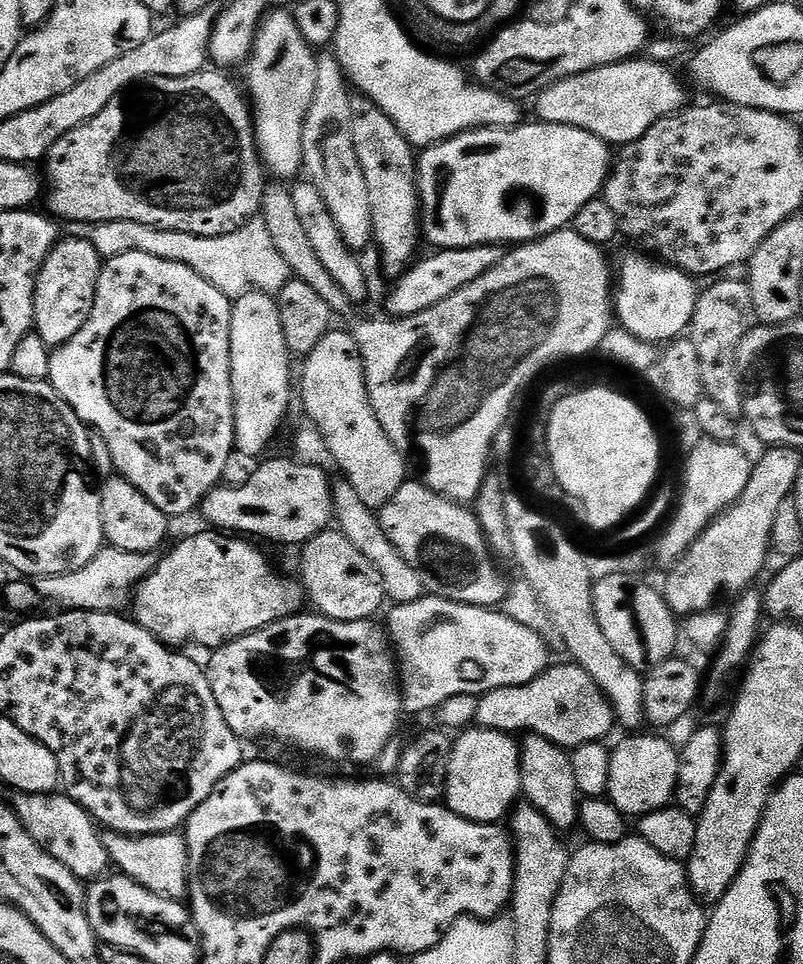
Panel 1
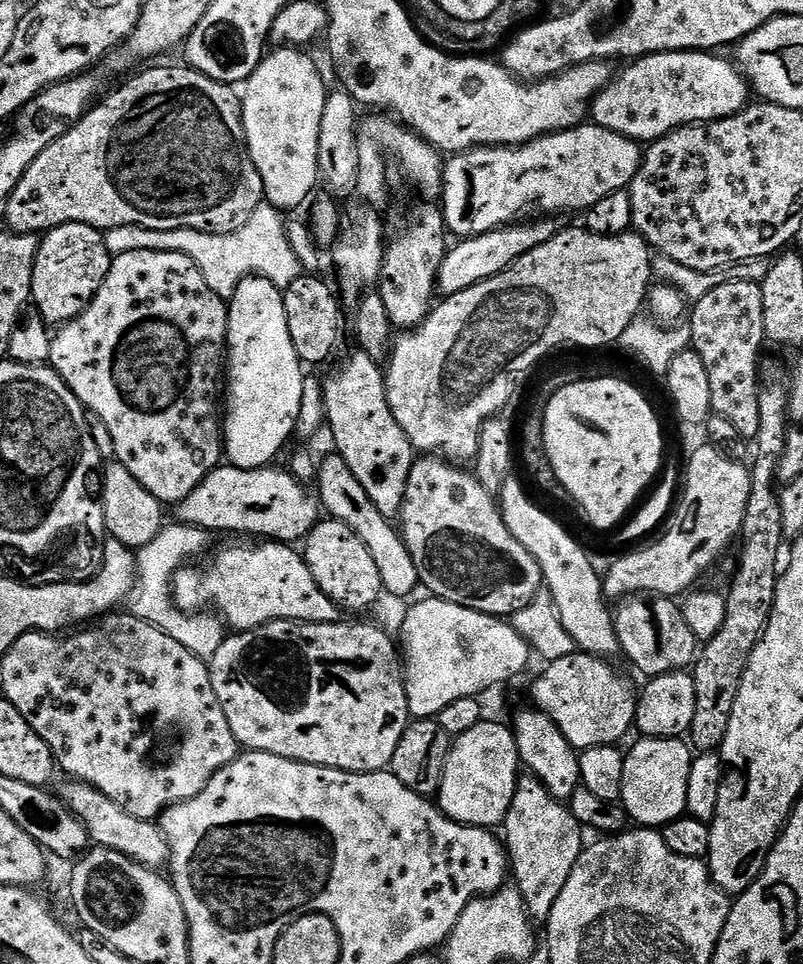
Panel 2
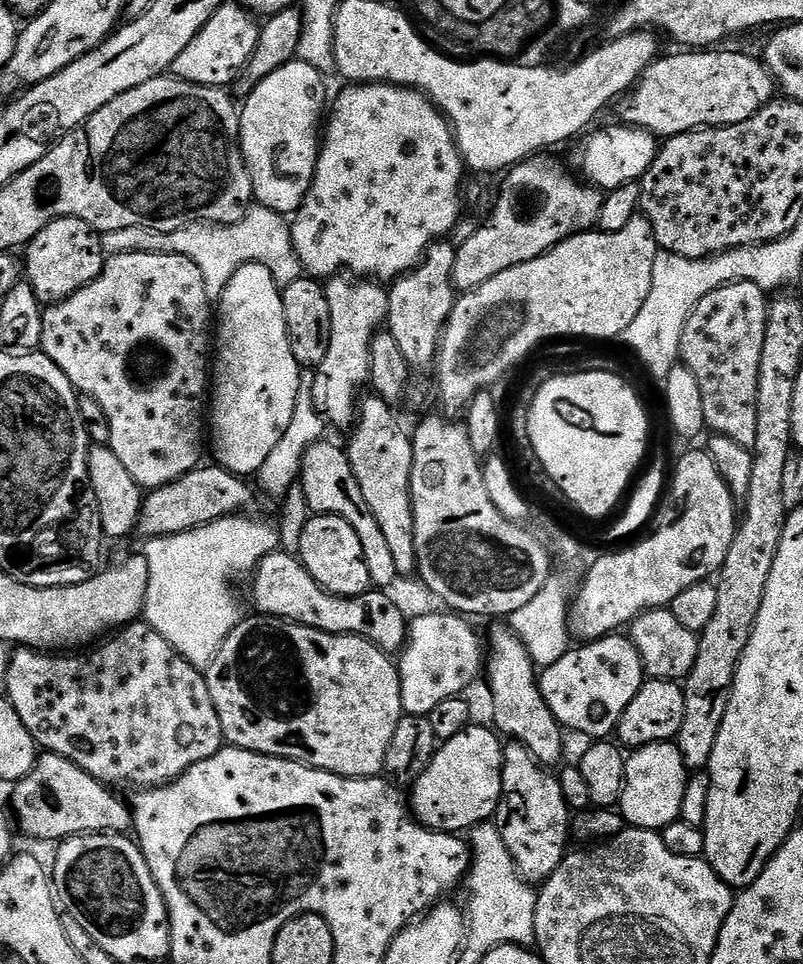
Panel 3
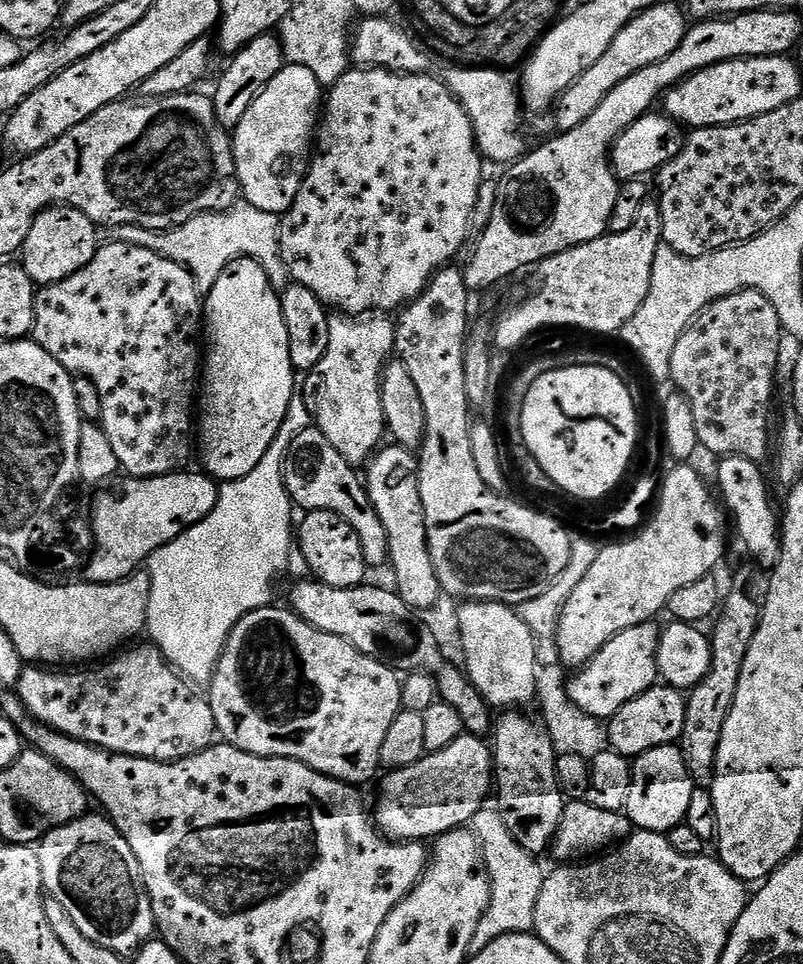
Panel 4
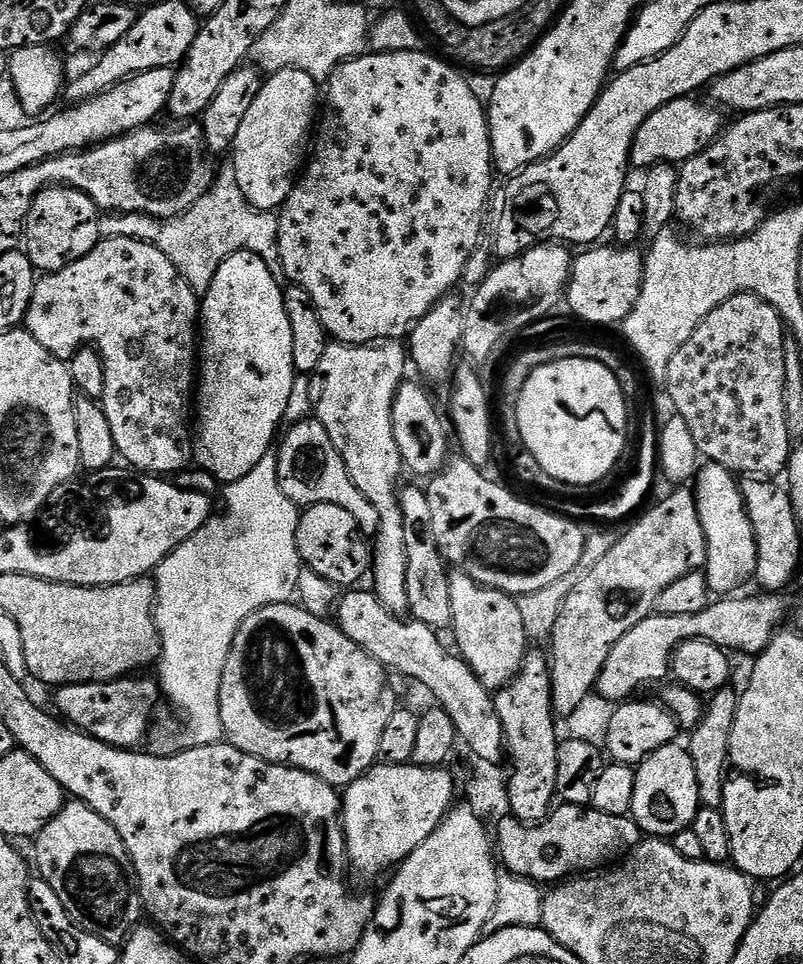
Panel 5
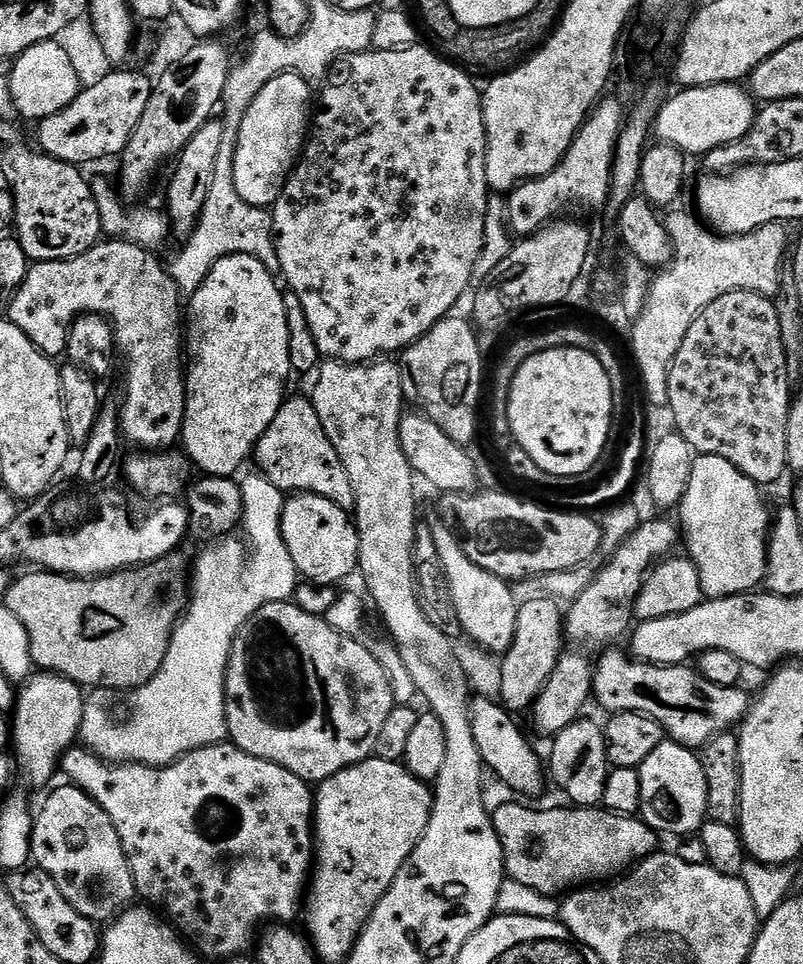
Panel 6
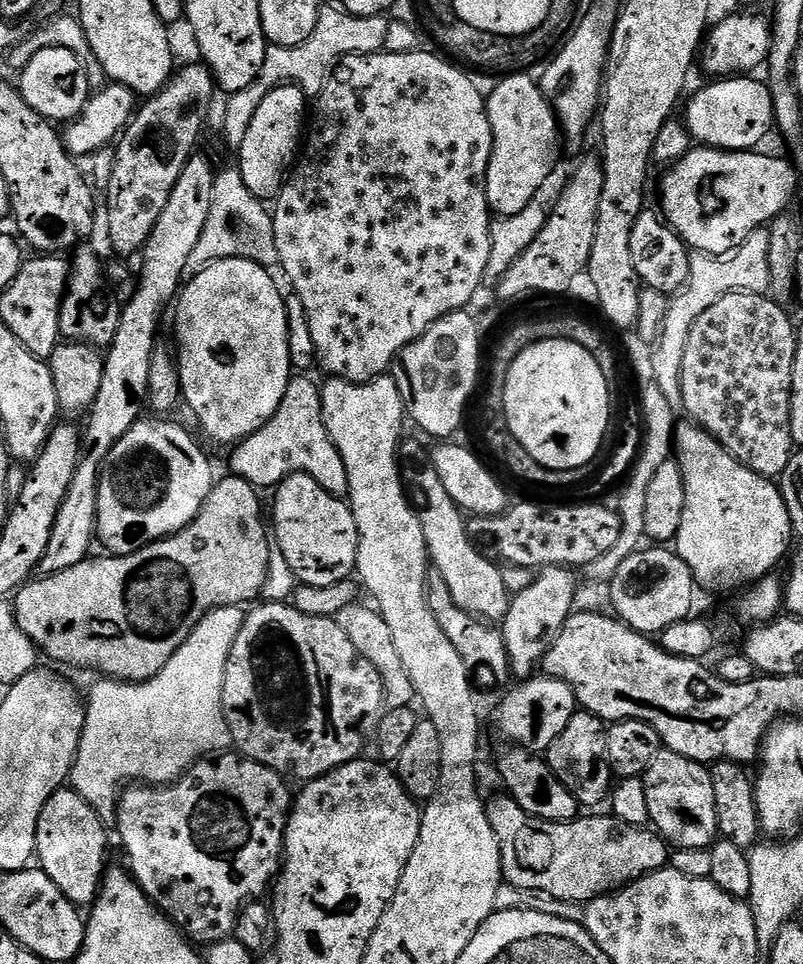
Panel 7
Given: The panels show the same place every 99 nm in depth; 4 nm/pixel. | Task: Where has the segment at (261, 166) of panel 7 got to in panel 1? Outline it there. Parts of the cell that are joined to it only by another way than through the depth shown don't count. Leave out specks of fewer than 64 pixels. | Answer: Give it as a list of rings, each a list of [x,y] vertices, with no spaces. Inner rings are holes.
[[[272,10],[260,21],[260,28],[256,32],[256,41],[252,47],[252,55],[247,61],[248,88],[250,93],[250,108],[254,113],[254,127],[256,129],[256,147],[261,161],[273,177],[288,178],[284,176],[301,175],[304,166],[304,147],[302,146],[302,134],[306,114],[312,105],[314,90],[318,82],[318,56],[313,46],[308,44],[298,28],[293,13],[288,10]]]

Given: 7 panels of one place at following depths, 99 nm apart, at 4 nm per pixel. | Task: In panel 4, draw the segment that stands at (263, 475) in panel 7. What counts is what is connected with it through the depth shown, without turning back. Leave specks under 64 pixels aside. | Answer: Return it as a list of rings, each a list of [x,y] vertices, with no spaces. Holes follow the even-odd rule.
[[[309,426],[296,435],[284,459],[284,485],[293,505],[297,509],[304,508],[305,513],[333,512],[350,522],[362,542],[365,565],[369,569],[385,567],[388,564],[386,526],[382,526],[382,518],[378,518],[370,502],[361,473],[359,476],[356,472],[359,471],[348,464],[346,458],[334,450],[334,446],[330,446],[326,434],[315,426]]]

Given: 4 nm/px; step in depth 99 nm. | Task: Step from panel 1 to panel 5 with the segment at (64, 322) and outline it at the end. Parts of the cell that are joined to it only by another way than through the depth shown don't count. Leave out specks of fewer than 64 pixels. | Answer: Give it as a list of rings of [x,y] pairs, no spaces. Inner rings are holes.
[[[49,186],[42,189],[30,206],[22,237],[23,251],[28,253],[37,273],[57,272],[70,266],[70,262],[78,262],[78,258],[86,258],[86,254],[90,254],[102,239],[101,215],[96,203],[76,188]]]

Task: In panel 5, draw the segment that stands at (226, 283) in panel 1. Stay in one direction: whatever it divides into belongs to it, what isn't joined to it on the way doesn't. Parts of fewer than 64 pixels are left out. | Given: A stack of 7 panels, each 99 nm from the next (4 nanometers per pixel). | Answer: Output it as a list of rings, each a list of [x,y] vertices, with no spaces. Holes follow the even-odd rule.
[[[230,162],[219,165],[212,181],[212,189],[190,210],[181,216],[169,220],[159,220],[146,214],[133,212],[117,212],[100,217],[100,234],[105,240],[110,238],[134,238],[162,250],[170,262],[186,278],[186,282],[198,294],[208,291],[210,282],[214,282],[214,274],[218,274],[218,266],[226,262],[235,252],[253,252],[266,262],[270,274],[278,281],[284,280],[284,267],[278,250],[278,226],[280,221],[276,212],[258,210],[242,194],[238,186],[238,174]]]

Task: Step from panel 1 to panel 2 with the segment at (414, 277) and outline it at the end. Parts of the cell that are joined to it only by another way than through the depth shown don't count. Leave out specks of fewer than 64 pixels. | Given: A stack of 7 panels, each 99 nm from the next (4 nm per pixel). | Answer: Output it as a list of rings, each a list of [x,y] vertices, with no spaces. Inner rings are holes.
[[[540,218],[537,224],[522,224],[524,222],[513,222],[496,228],[493,232],[487,232],[481,236],[469,236],[461,239],[457,246],[449,247],[444,256],[442,266],[437,270],[436,286],[441,297],[453,296],[486,278],[494,278],[502,270],[506,270],[518,257],[542,246],[552,236],[556,235],[558,225],[555,219]]]

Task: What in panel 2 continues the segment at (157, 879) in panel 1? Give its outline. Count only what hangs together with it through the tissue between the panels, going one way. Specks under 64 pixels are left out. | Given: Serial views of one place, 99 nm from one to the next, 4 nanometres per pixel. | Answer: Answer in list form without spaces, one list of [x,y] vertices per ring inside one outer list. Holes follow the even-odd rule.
[[[79,782],[69,783],[69,788],[62,794],[62,800],[68,811],[84,824],[88,839],[97,848],[114,850],[118,854],[128,856],[135,864],[142,864],[149,870],[156,870],[165,863],[166,845],[163,837],[155,828],[153,821],[139,820],[126,814],[110,798],[106,798],[96,788]]]

